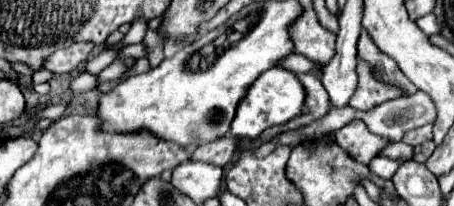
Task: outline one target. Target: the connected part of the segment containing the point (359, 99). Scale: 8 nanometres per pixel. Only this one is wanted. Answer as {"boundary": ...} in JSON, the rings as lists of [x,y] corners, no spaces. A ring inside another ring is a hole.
{"boundary":[[[358,60],[358,90],[350,100],[352,108],[370,110],[376,104],[382,104],[396,96],[402,96],[402,92],[398,88],[388,88],[388,86],[380,84],[378,80],[374,80],[370,66],[366,62]]]}

